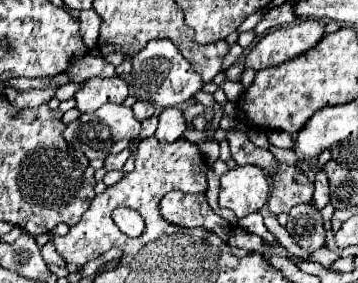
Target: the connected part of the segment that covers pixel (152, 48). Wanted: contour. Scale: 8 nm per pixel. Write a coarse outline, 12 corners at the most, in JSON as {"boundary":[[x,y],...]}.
{"boundary":[[152,40],[130,60],[130,96],[162,108],[190,100],[202,78],[170,40]]}

